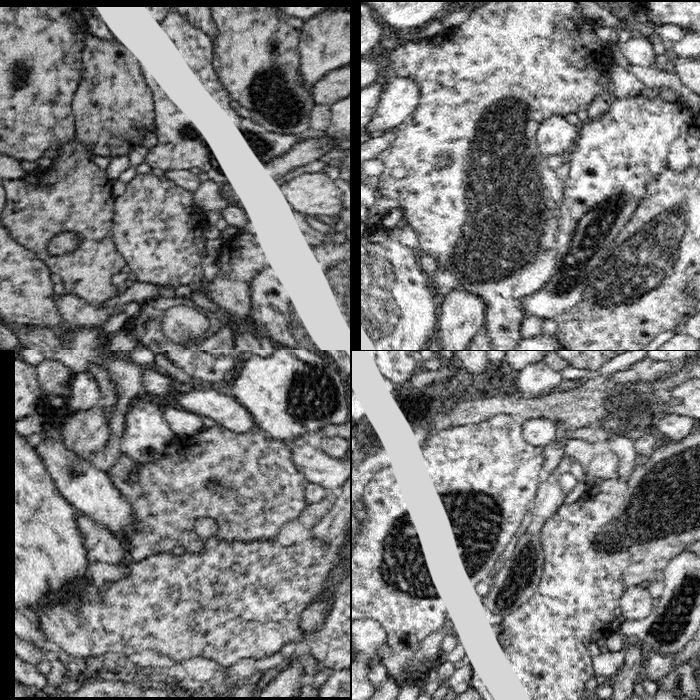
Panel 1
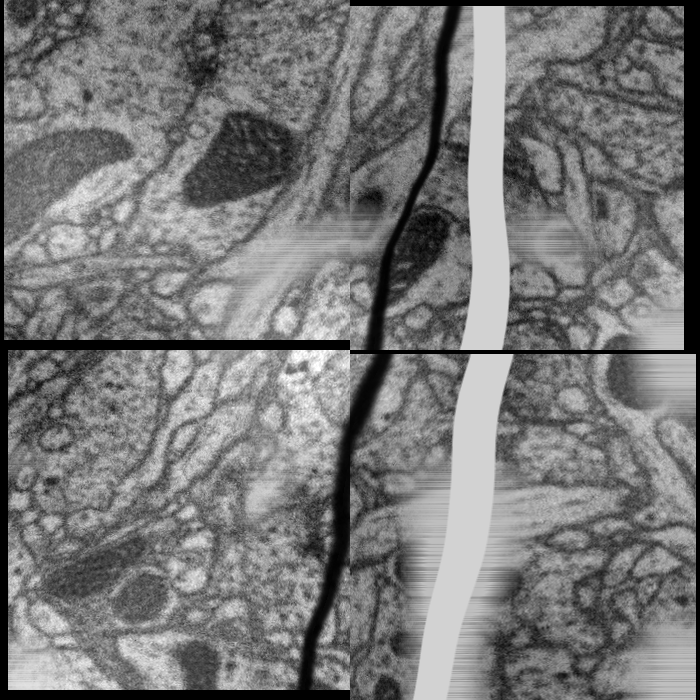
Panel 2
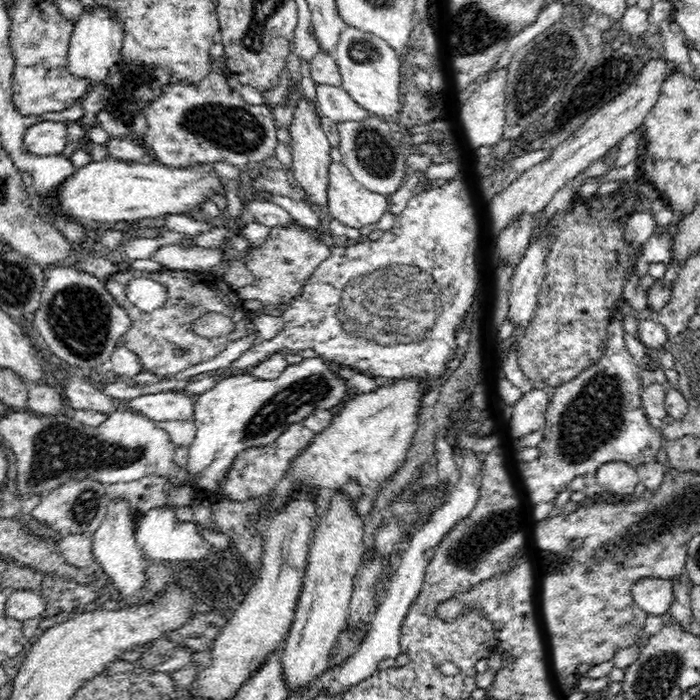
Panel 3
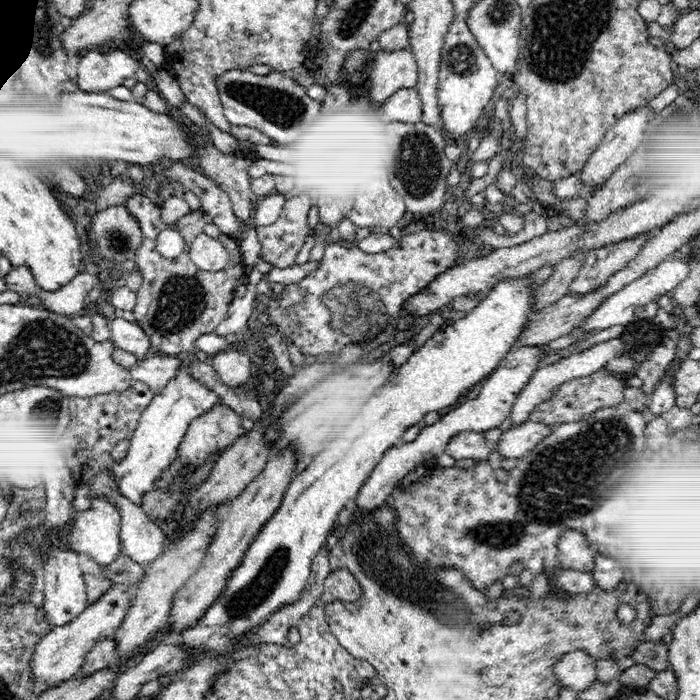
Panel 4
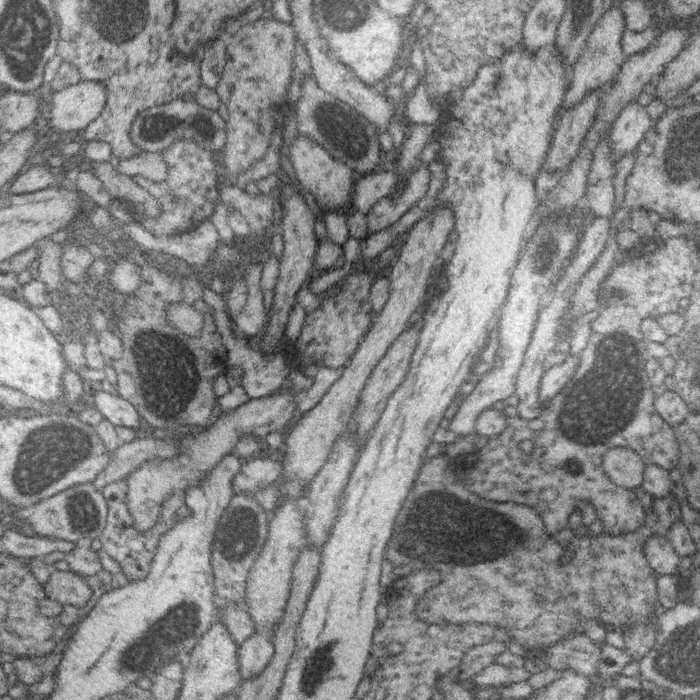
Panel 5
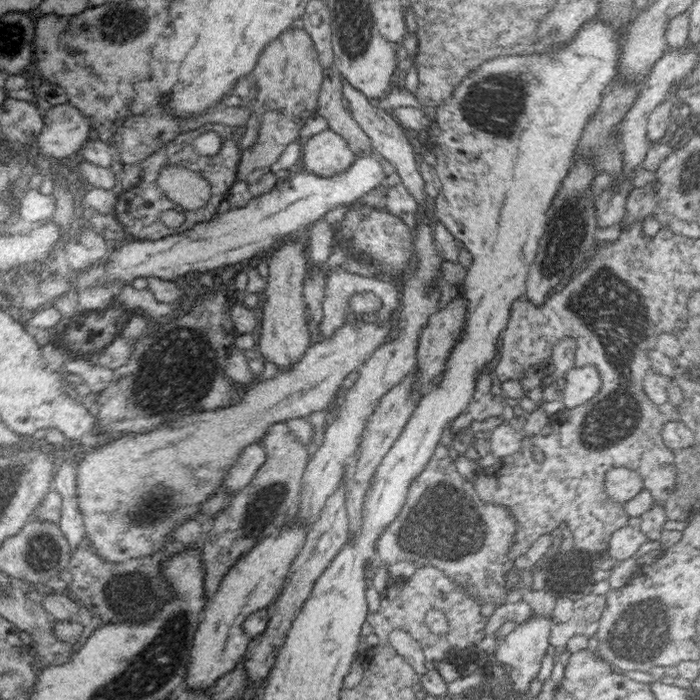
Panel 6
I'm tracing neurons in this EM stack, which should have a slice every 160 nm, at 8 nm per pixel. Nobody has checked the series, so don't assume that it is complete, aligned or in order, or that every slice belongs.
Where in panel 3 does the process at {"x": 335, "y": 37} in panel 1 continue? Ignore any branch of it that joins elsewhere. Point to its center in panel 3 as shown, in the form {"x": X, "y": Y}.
{"x": 311, "y": 149}

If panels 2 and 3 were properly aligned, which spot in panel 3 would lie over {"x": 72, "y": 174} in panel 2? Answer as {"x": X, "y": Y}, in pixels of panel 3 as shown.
{"x": 602, "y": 536}

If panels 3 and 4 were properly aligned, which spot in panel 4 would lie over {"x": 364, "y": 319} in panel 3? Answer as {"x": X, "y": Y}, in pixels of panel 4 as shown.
{"x": 326, "y": 315}

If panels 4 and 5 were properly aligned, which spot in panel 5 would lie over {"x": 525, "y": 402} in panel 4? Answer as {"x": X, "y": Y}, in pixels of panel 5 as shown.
{"x": 529, "y": 352}

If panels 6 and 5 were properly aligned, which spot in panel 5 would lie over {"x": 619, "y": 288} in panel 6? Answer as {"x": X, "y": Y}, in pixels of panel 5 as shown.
{"x": 626, "y": 272}

